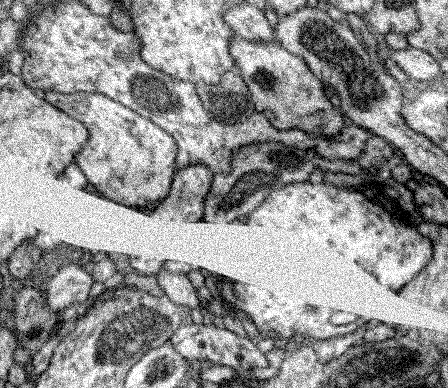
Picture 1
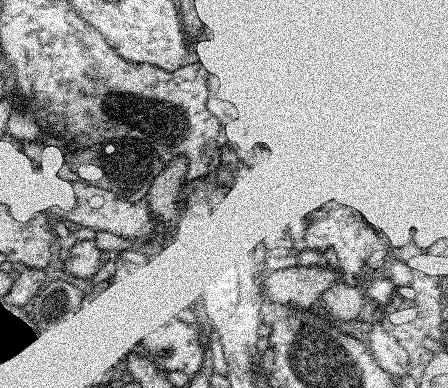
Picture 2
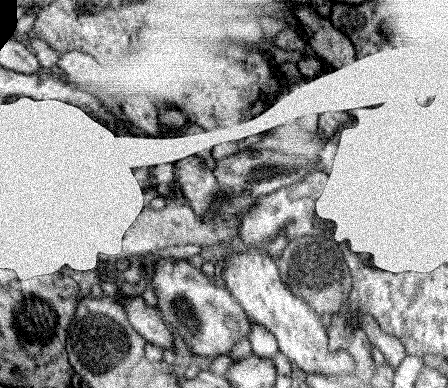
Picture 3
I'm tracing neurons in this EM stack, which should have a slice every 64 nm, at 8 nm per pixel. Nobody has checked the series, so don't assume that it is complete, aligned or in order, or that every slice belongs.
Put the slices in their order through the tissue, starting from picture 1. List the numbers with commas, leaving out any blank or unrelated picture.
1, 3, 2

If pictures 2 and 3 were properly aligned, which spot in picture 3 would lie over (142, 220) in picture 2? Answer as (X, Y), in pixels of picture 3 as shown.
(259, 282)

